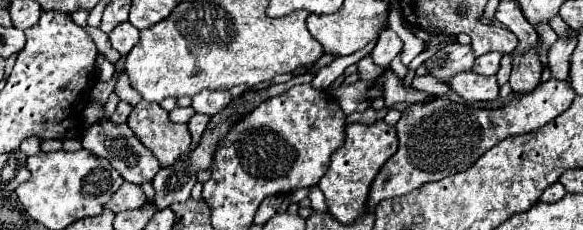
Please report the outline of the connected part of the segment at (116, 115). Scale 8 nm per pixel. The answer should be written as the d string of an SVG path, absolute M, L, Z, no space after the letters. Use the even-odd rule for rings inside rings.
M119 102L117 108L115 108L115 112L111 114L111 122L115 122L115 124L123 124L123 122L127 122L129 114L131 114L131 104L127 104L127 102Z

